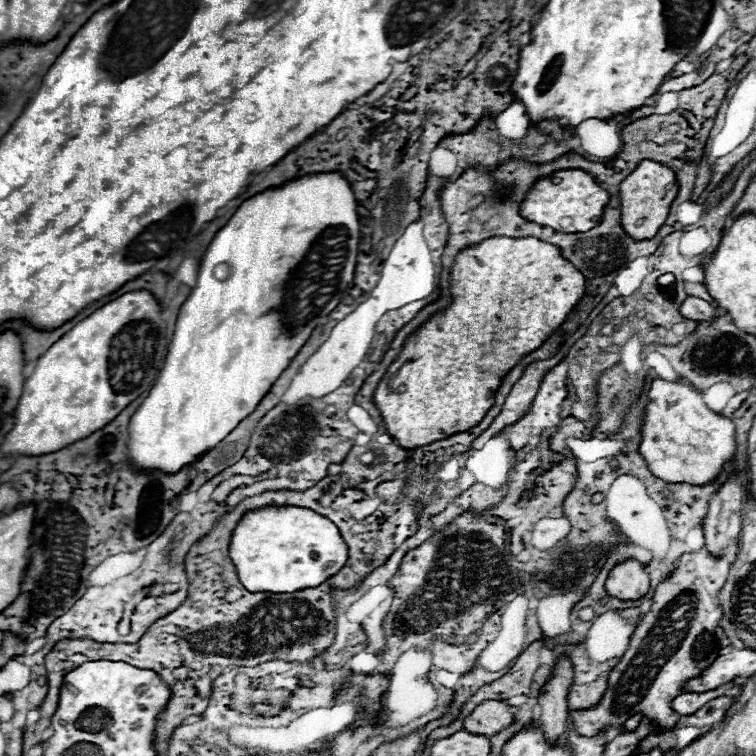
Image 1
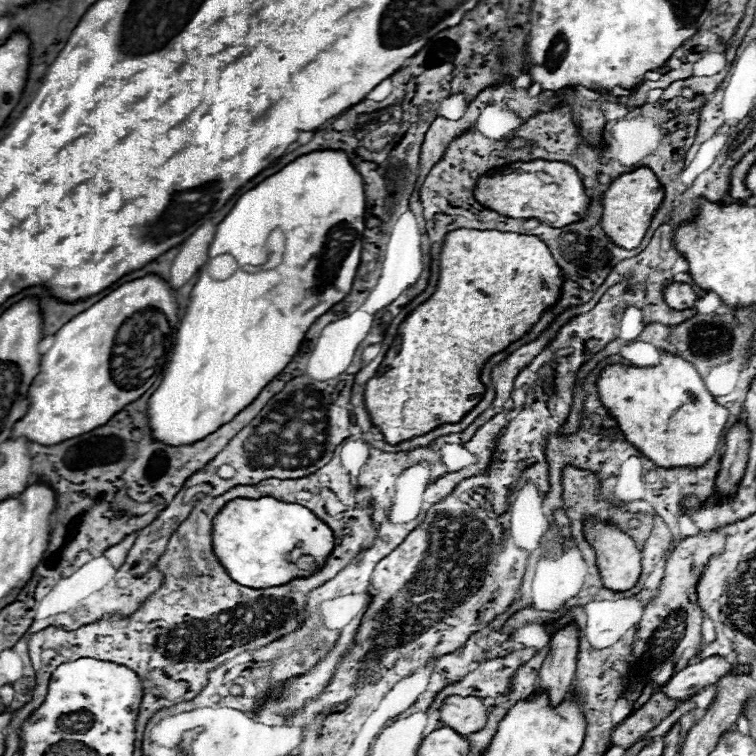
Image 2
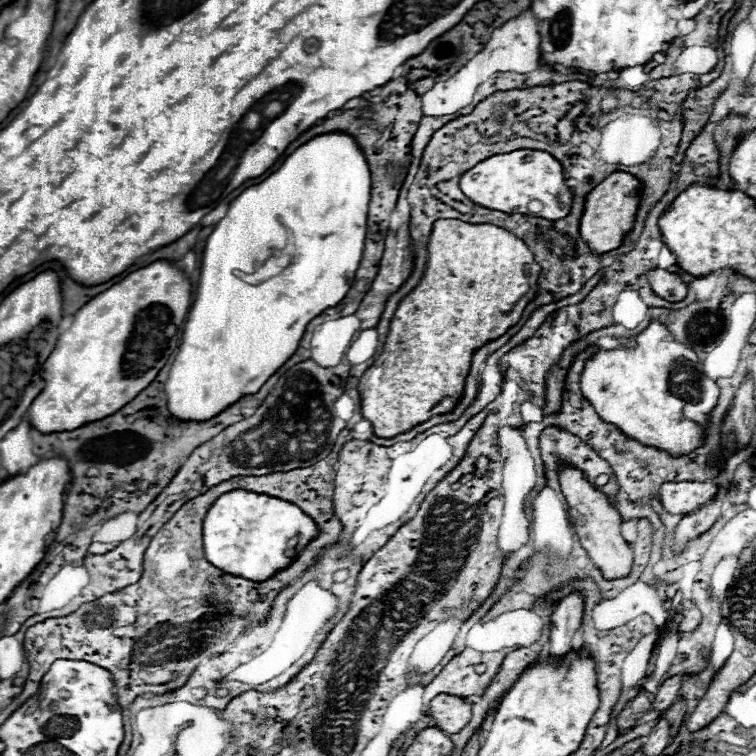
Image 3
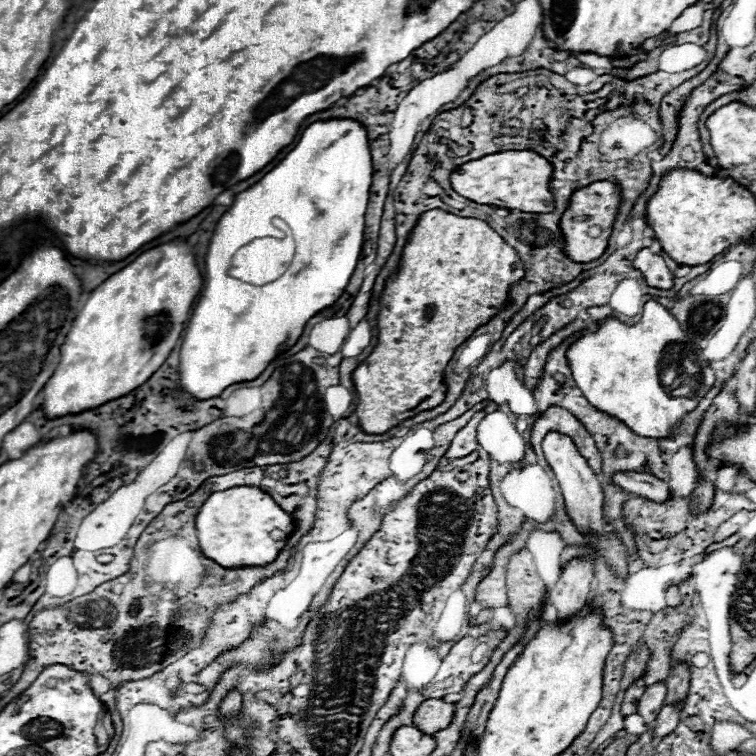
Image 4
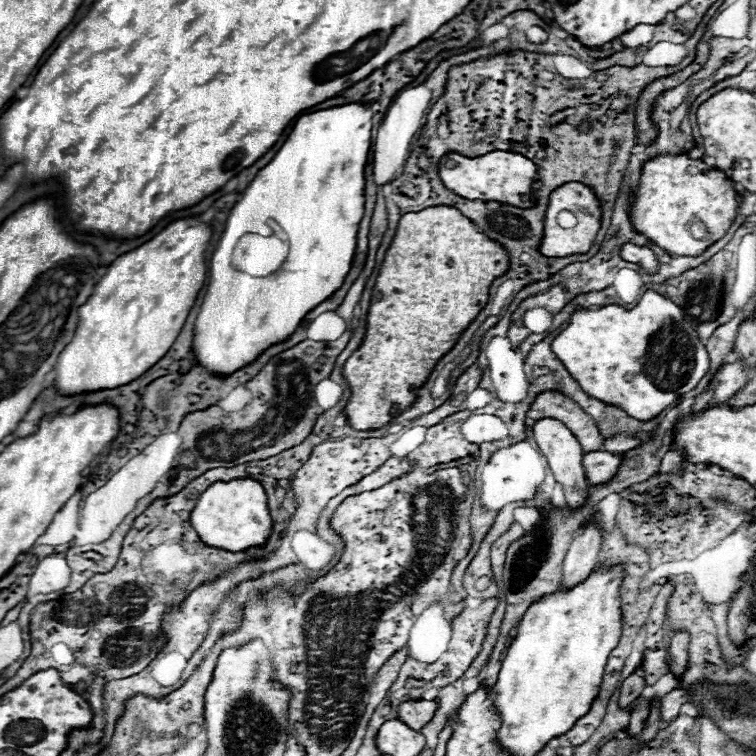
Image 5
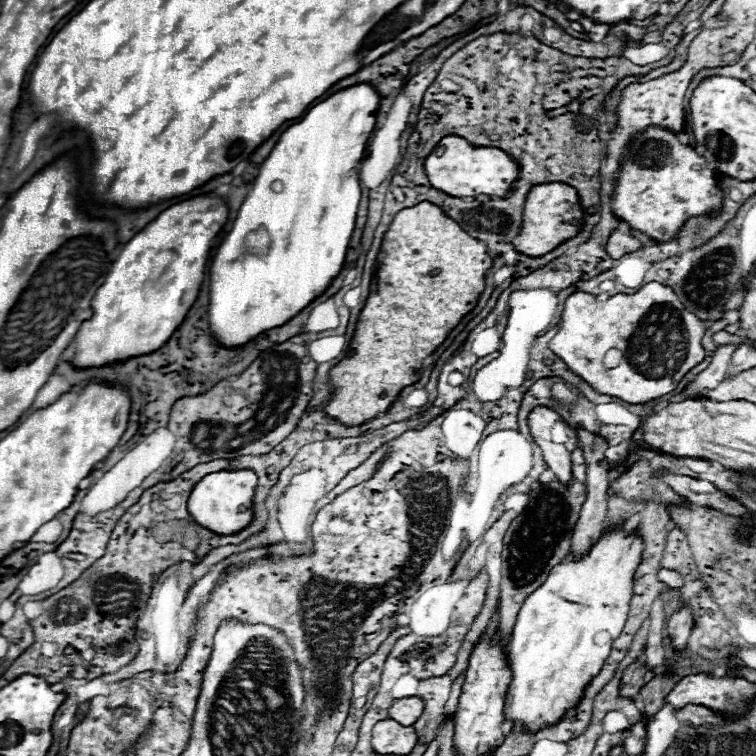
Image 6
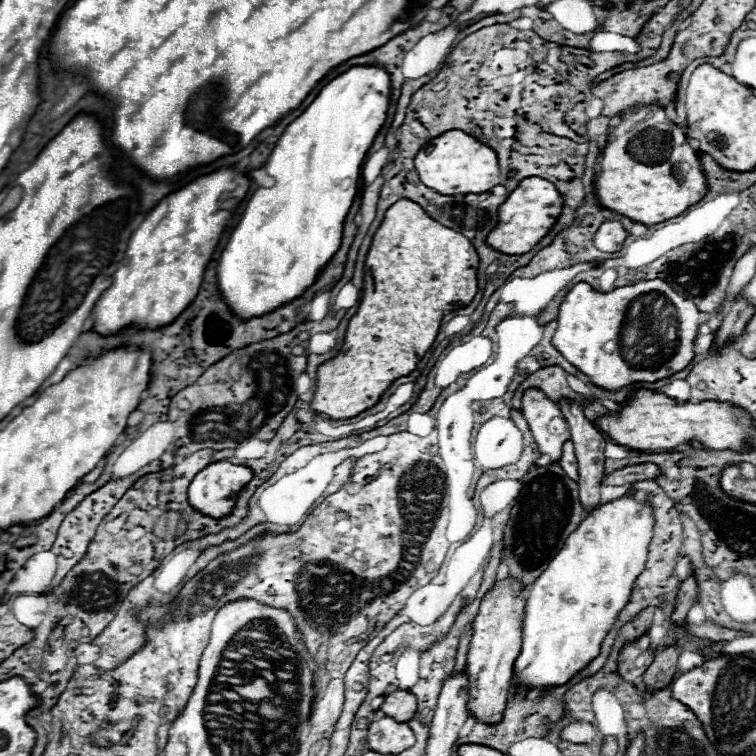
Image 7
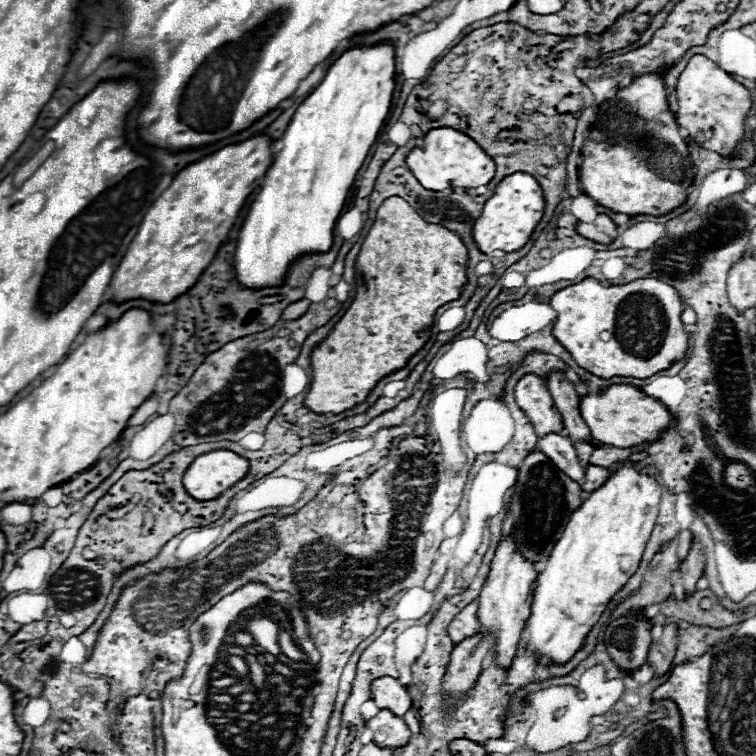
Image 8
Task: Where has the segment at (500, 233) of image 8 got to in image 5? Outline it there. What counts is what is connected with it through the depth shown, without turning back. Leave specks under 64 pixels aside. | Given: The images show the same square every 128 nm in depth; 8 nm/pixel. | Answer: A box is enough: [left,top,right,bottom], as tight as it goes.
[540,182,600,256]

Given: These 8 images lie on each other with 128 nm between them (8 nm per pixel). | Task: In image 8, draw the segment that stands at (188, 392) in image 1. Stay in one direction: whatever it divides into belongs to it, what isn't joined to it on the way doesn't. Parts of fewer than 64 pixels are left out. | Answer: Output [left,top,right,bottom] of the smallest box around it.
[234,40,396,288]

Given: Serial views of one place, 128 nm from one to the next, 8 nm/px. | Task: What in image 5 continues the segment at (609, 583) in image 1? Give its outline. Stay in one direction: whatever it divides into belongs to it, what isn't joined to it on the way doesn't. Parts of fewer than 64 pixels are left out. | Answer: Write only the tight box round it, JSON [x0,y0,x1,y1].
[534,418,590,508]

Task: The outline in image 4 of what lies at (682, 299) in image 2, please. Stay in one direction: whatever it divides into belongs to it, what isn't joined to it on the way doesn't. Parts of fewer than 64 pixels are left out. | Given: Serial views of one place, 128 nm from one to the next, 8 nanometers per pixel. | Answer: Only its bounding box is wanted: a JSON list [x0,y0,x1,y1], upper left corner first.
[632,248,674,288]

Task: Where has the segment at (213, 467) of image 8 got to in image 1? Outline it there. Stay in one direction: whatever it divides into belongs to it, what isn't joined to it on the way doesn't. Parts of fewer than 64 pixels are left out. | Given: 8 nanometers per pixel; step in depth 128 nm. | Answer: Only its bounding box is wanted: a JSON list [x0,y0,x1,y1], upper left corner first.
[228,504,348,594]

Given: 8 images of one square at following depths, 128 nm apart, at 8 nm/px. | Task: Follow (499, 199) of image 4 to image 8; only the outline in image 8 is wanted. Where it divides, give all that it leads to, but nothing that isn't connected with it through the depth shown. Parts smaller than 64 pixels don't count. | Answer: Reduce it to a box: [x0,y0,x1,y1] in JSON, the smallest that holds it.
[406,128,494,190]

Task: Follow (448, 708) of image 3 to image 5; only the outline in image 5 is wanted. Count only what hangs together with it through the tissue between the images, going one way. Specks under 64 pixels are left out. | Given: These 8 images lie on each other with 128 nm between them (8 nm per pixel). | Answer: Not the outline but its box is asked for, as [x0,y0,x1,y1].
[398,700,438,730]

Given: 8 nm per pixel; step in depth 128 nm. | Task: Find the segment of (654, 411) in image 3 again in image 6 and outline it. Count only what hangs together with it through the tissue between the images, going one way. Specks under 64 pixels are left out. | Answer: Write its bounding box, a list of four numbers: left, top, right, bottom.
[548,282,704,402]

